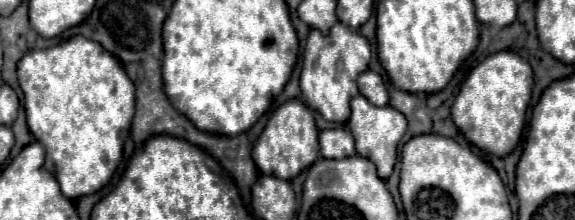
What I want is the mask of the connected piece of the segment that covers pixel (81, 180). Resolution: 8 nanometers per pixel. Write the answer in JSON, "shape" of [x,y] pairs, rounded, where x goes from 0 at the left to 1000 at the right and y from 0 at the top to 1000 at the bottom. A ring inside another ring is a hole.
{"shape":[[[127,164],[80,227],[52,227],[31,282],[31,364],[42,418],[49,582],[59,627],[80,664],[80,764],[104,827],[108,882],[129,909],[184,845],[212,727],[216,645],[233,536],[233,382],[209,273],[163,182]]]}

